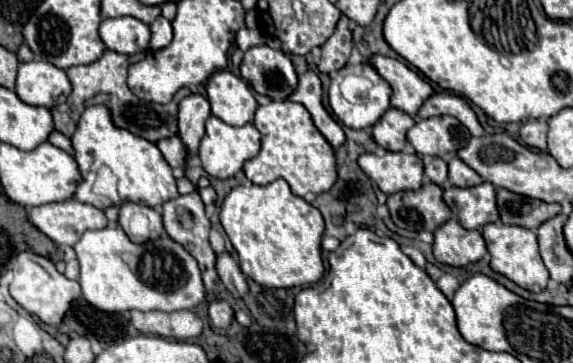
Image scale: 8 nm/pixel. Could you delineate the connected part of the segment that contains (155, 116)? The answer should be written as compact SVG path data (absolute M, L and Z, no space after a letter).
M105 51L101 59L89 65L77 65L67 69L67 77L73 85L73 91L69 99L61 105L55 105L51 109L53 119L55 119L55 129L67 137L71 137L77 129L77 121L81 113L89 105L107 105L107 109L113 113L113 125L131 131L133 135L139 135L151 143L157 143L161 139L177 135L177 105L185 95L175 95L175 103L169 103L169 111L151 111L147 103L137 99L129 87L127 87L127 69L133 63L133 57L121 55L115 51Z

